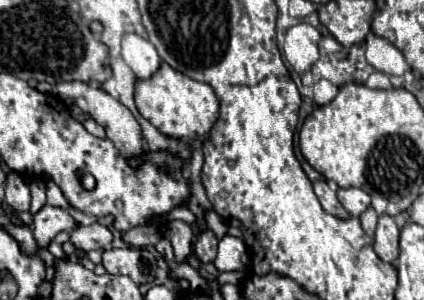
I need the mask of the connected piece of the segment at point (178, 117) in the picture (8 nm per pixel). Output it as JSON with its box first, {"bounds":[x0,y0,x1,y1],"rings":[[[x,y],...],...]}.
{"bounds":[135,62,219,140],"rings":[[[165,62],[159,66],[159,70],[153,76],[145,80],[137,80],[135,106],[143,118],[147,118],[157,130],[161,130],[171,138],[205,140],[219,116],[219,100],[213,88],[205,82],[197,82],[181,74],[179,70],[173,70]]]}

